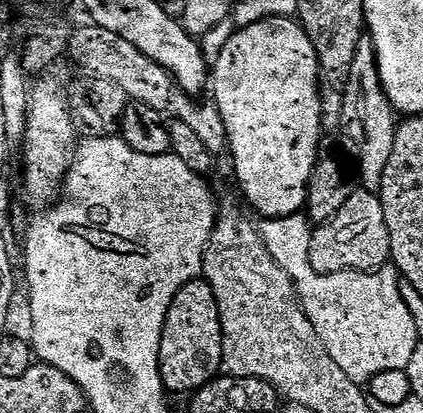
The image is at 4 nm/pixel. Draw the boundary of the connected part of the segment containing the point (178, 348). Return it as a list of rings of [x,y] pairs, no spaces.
[[[203,277],[182,285],[166,313],[160,342],[160,376],[165,392],[195,393],[221,374],[224,366],[222,321],[214,289]]]

